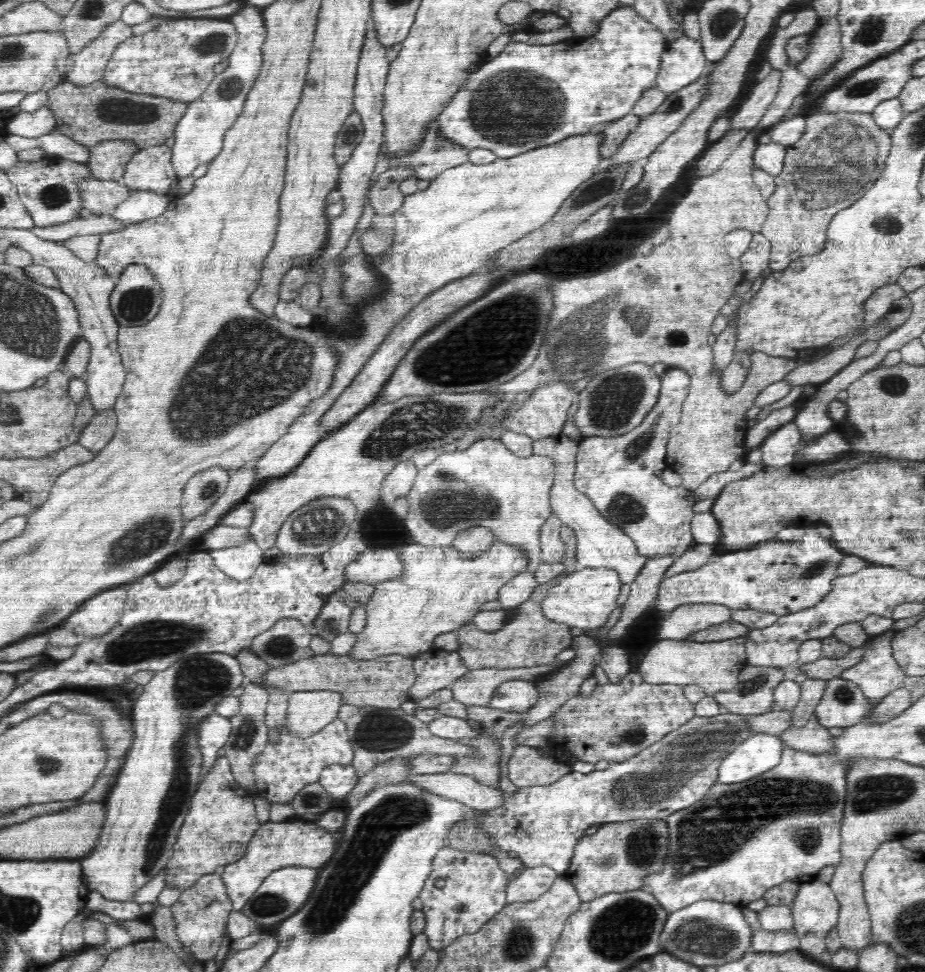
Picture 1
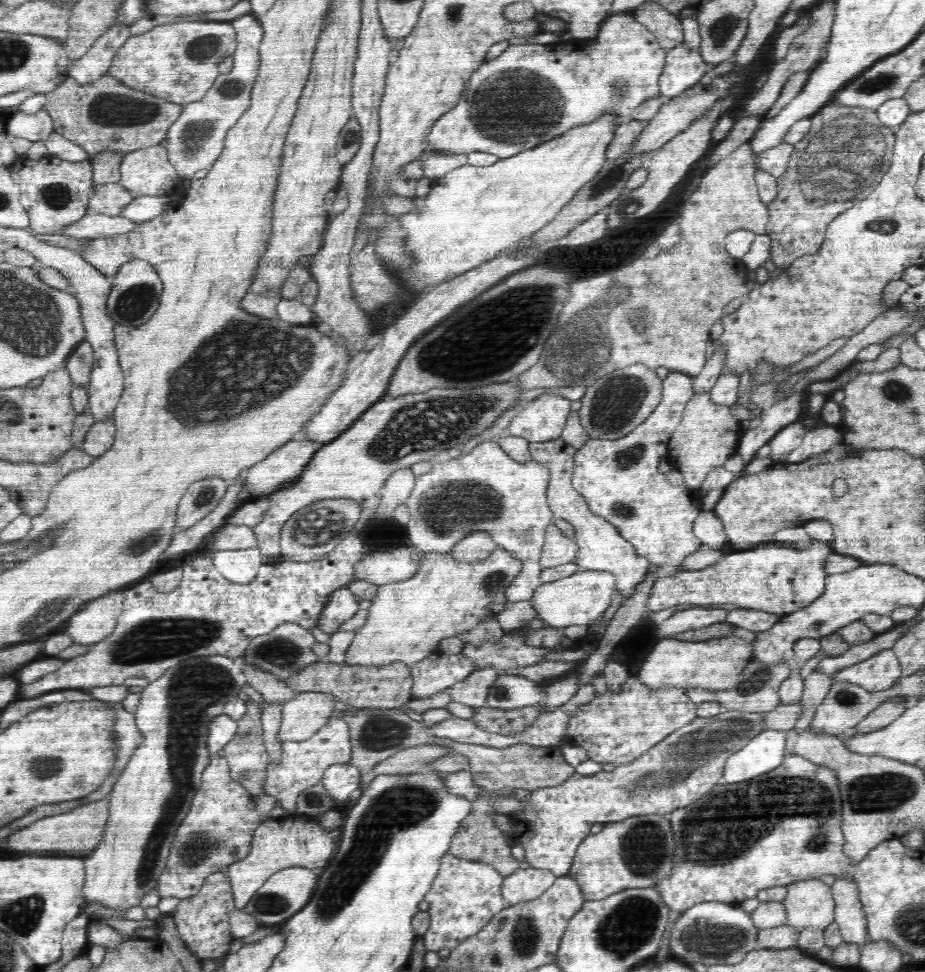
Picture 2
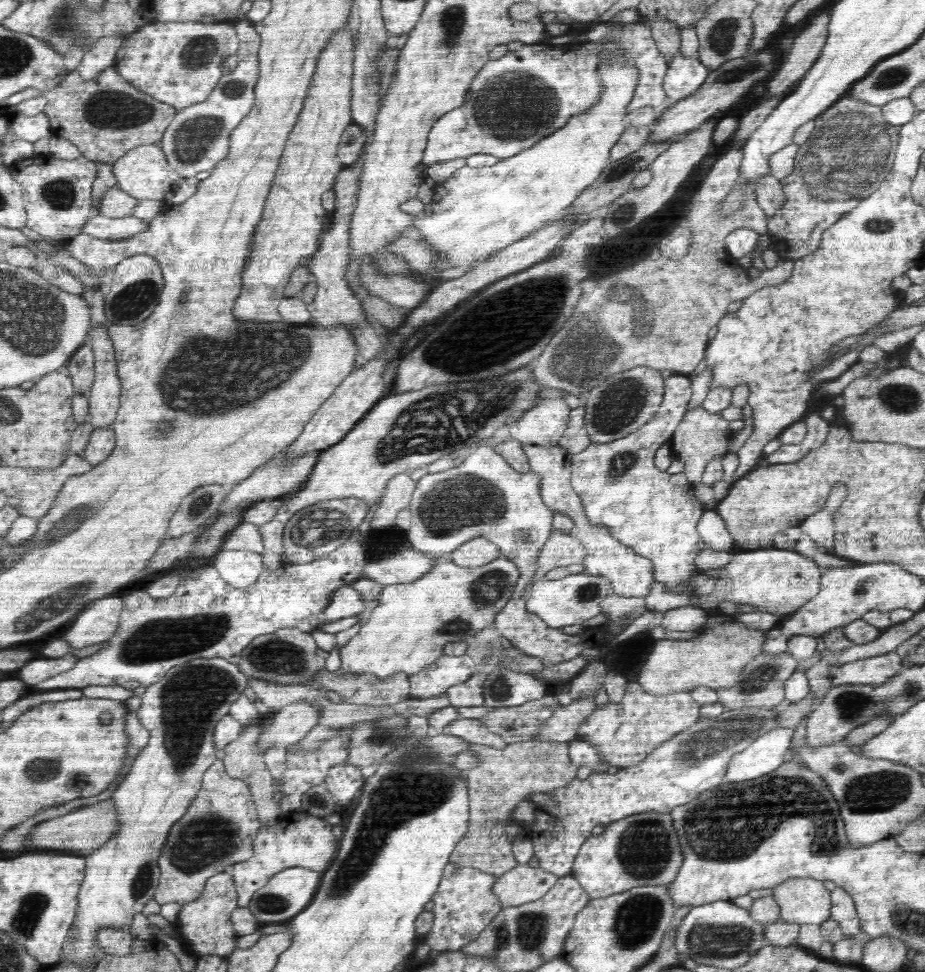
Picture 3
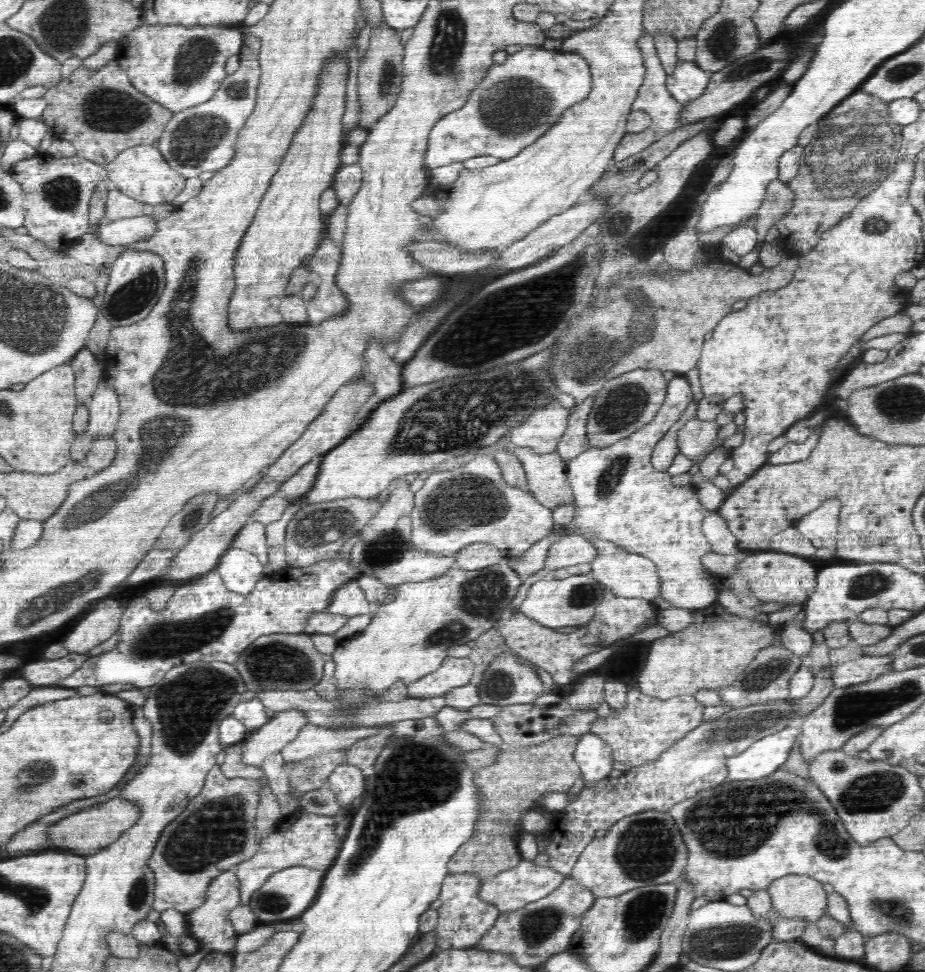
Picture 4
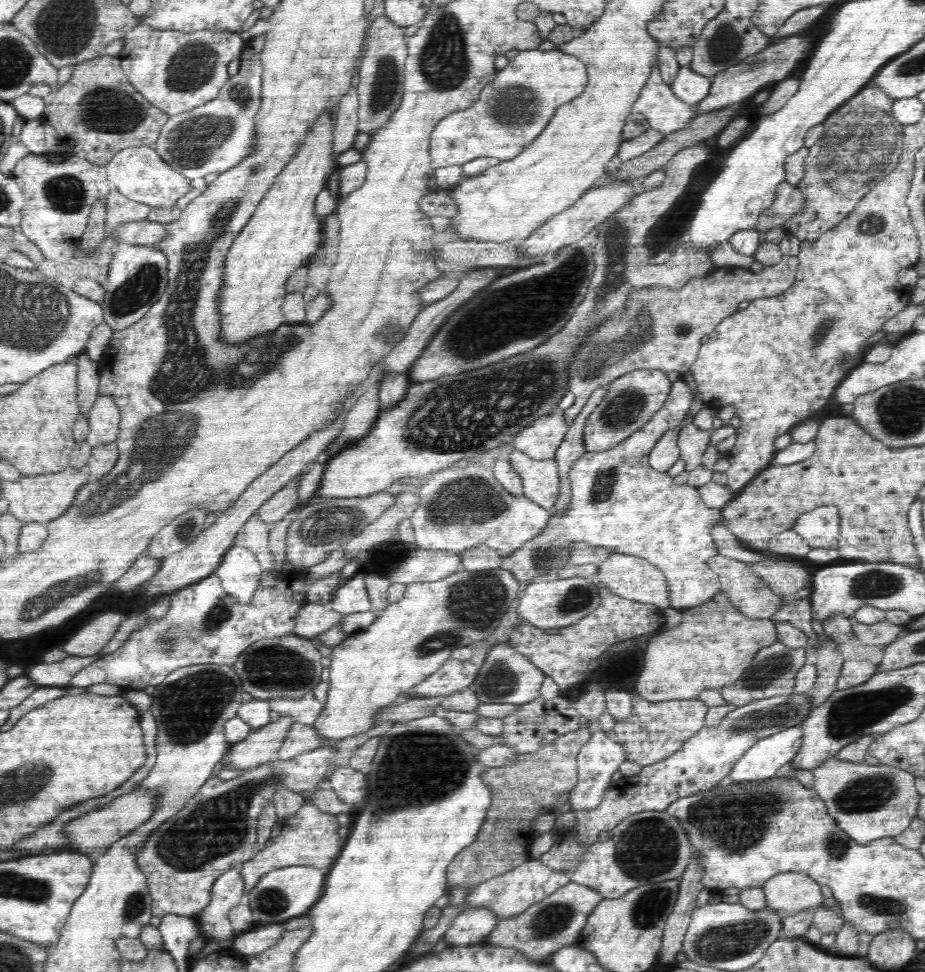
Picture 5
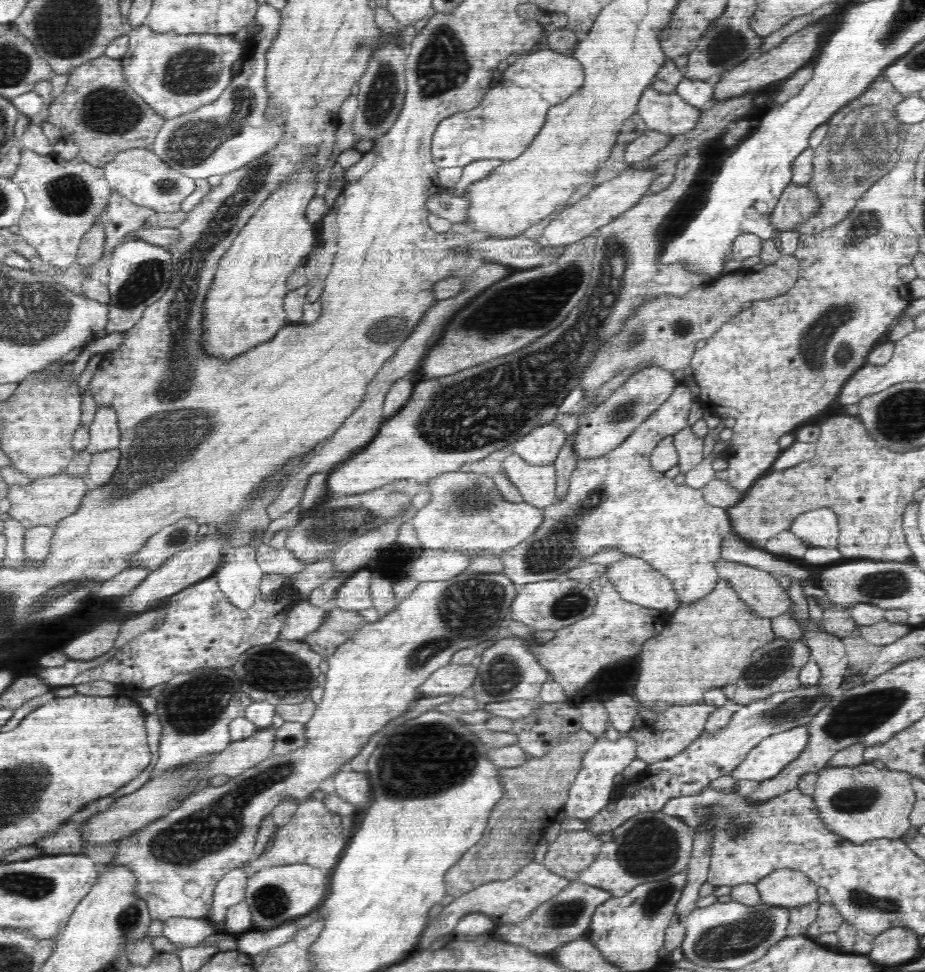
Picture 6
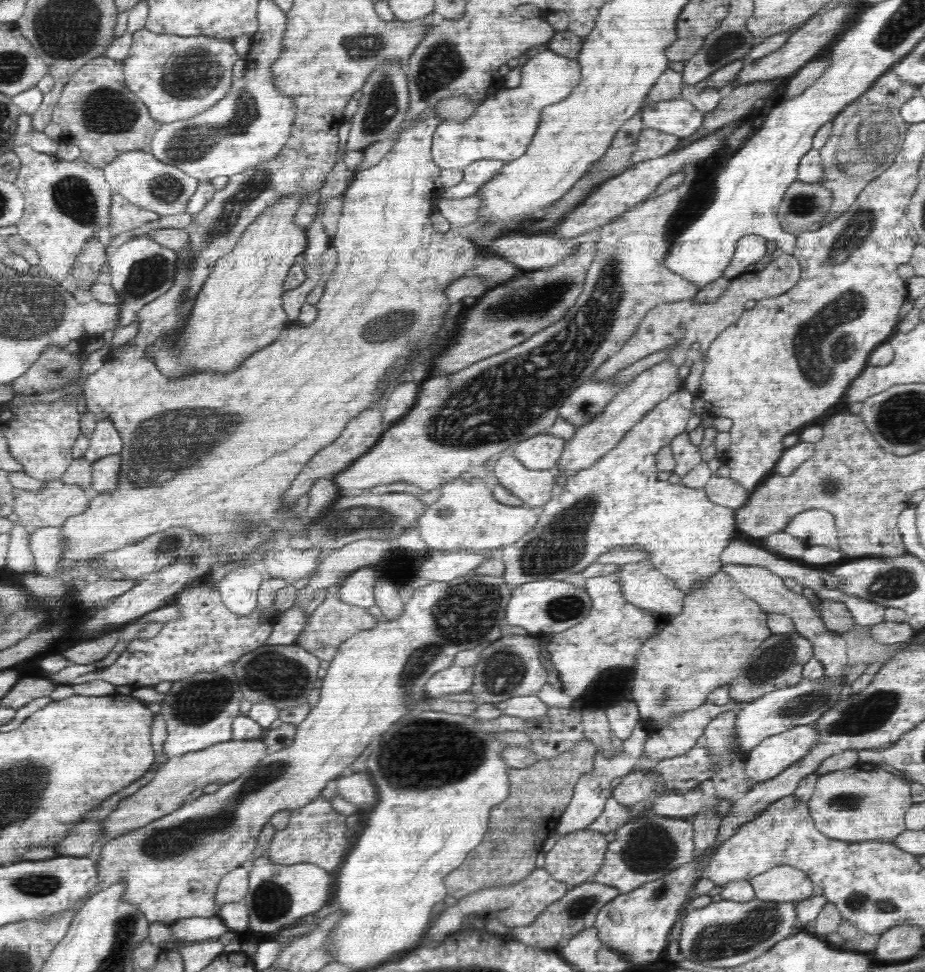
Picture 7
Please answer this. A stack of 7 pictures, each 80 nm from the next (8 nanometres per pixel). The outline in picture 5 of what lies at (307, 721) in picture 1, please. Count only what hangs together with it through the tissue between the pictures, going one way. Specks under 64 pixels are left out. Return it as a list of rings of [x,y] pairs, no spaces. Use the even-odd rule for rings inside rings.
[[[280,715],[276,722],[253,730],[244,740],[230,744],[222,763],[234,770],[253,769],[267,763],[273,759],[292,723],[296,720]]]

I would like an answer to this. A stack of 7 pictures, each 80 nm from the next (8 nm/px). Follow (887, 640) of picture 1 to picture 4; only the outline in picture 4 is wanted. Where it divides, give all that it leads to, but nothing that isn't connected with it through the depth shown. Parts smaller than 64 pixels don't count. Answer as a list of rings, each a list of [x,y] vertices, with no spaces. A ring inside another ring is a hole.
[[[891,655],[860,656],[852,661],[844,660],[833,668],[832,682],[835,688],[862,684],[890,671]]]

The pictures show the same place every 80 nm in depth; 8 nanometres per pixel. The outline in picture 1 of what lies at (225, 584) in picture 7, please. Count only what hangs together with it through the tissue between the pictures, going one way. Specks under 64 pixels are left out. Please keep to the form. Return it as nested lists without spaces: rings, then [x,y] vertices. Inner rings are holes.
[[[252,537],[246,541],[241,546],[208,551],[215,565],[226,576],[238,582],[244,582],[244,580],[252,578],[252,574],[264,563],[265,558],[263,551]]]

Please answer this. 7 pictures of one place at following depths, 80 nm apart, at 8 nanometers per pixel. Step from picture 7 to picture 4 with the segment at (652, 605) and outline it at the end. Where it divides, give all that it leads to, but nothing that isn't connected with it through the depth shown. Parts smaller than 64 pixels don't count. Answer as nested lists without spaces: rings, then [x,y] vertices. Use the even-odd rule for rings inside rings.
[[[586,538],[586,540],[598,549],[598,556],[590,562],[591,573],[593,578],[600,582],[606,590],[624,598],[643,598],[649,601],[658,598],[662,590],[661,581],[656,565],[649,558],[625,551],[609,540],[593,540],[593,538]]]

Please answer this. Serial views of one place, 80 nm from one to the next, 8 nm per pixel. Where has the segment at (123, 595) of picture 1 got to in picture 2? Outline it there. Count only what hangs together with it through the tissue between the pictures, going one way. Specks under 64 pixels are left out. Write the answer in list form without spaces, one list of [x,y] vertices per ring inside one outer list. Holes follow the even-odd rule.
[[[125,588],[88,601],[70,617],[66,634],[76,644],[96,644],[110,636],[123,609]]]

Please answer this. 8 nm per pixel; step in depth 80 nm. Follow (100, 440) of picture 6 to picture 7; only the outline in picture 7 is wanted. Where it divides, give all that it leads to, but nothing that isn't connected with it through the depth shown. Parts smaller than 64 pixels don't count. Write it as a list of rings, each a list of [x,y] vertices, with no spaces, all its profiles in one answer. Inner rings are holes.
[[[108,419],[98,421],[96,430],[89,439],[89,450],[84,456],[85,459],[94,463],[104,456],[121,454],[122,452],[123,441],[112,421],[108,421]]]

